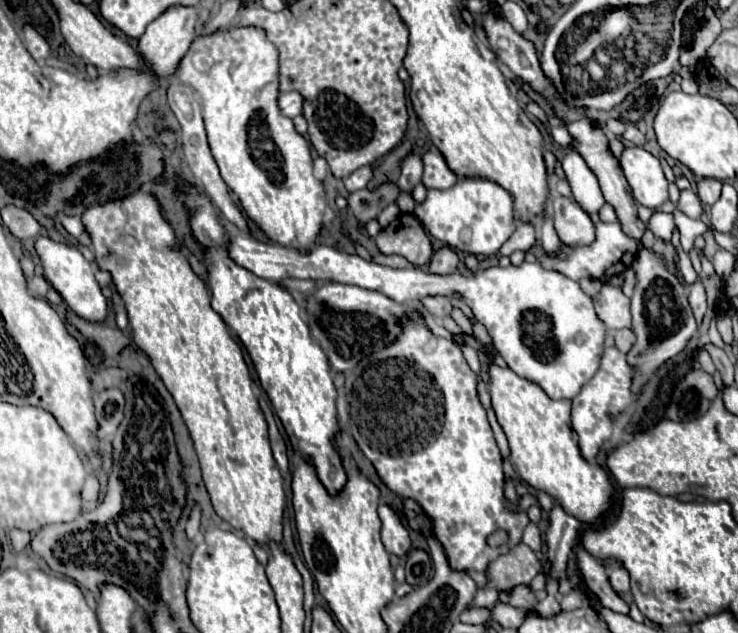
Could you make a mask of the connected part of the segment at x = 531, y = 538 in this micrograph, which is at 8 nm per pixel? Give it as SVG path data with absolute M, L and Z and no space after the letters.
M530 522L526 526L522 542L524 542L524 544L528 544L532 550L540 550L540 530L535 523Z

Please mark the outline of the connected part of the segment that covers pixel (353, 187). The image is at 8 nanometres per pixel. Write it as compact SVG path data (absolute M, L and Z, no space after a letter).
M362 166L362 168L358 168L358 170L352 172L348 178L344 178L346 190L348 190L348 192L356 192L356 190L366 188L366 184L372 180L372 176L374 176L374 168L372 168L372 166Z

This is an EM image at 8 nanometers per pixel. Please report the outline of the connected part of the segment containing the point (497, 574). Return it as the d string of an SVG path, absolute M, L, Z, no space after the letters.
M508 552L492 560L486 568L486 586L478 588L468 608L492 610L500 604L500 594L512 590L518 584L528 584L538 574L534 552Z

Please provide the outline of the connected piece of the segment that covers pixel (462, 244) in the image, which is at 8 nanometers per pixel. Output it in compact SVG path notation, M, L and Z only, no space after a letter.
M458 178L458 182L448 190L430 188L426 200L416 204L414 216L422 226L440 242L454 246L466 254L494 256L500 246L516 230L514 218L514 198L508 190L486 178Z

